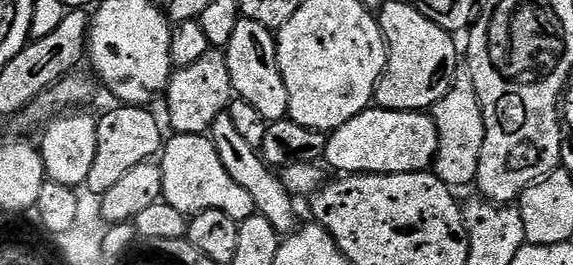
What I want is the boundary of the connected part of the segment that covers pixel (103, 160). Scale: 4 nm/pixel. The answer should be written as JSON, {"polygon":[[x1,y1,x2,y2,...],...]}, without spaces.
{"polygon":[[115,105,115,110,110,110,106,115,98,118,98,143,96,144,96,160,92,160,92,172,88,172,88,180,85,184,87,191,91,190,95,196,101,196,108,192,108,188,116,188,116,184,125,174,132,172,136,164,144,164,157,159,164,149,164,137,162,138,162,126,152,109,145,105]]}

